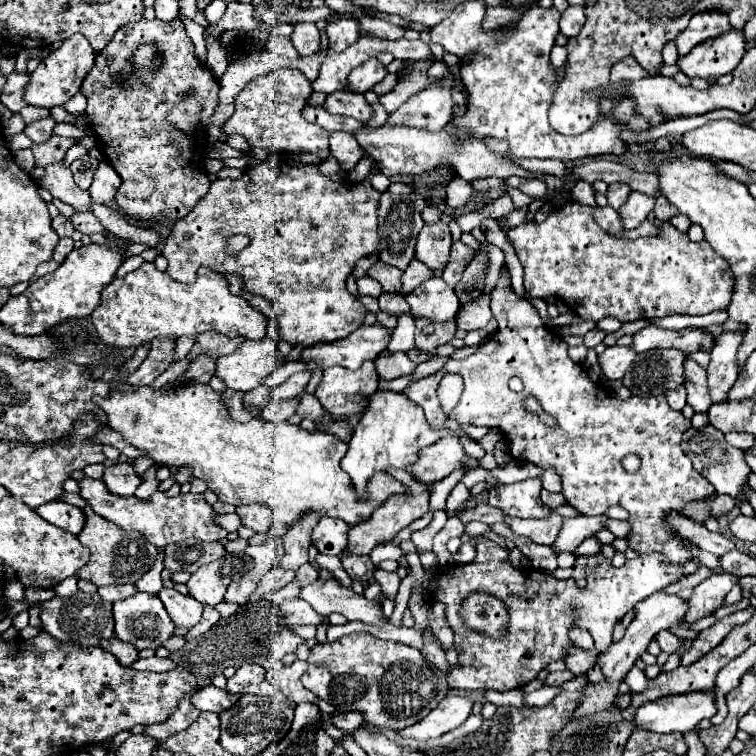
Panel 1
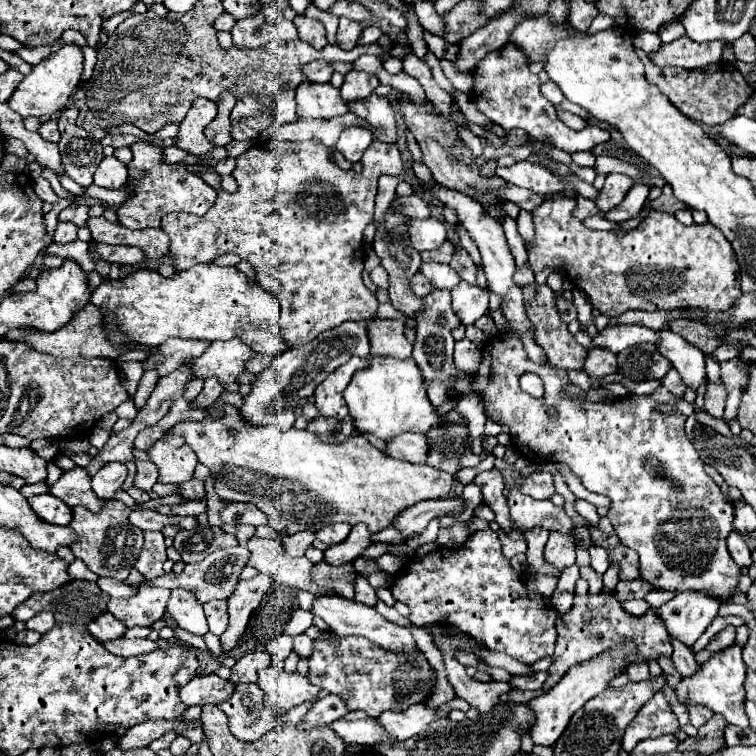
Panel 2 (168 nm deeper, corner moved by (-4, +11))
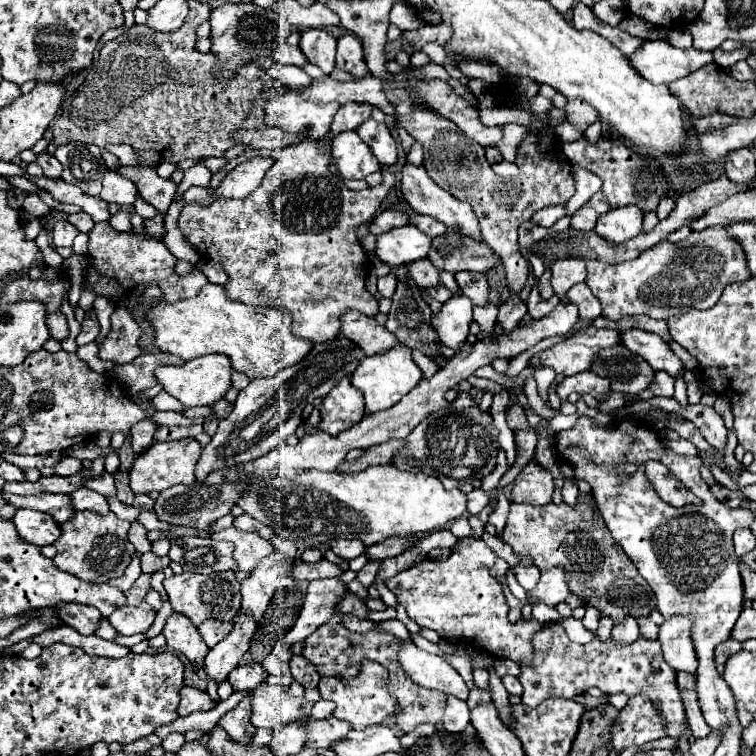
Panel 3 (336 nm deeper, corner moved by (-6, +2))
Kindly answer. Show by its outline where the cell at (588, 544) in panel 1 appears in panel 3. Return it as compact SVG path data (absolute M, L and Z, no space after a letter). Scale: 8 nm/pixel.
M566 480L564 486L562 486L562 498L566 504L574 506L576 504L576 498L578 498L578 486L574 480Z

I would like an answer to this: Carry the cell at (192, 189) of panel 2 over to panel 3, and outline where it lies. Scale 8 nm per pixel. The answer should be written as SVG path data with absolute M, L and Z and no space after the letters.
M162 214L154 216L152 220L144 220L144 226L146 226L146 230L148 230L150 236L154 236L154 238L162 238L164 236L164 220L162 220Z

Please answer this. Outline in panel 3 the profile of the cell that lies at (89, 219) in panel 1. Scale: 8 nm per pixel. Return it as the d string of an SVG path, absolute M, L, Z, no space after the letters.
M124 210L112 214L110 224L112 224L116 230L122 230L122 232L130 232L130 230L132 230L132 226L130 226L130 214L124 212Z

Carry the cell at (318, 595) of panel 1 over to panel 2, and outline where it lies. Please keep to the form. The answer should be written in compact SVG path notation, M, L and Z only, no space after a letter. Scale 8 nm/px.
M248 539L250 559L248 565L256 567L258 571L270 573L276 581L296 587L302 591L310 591L314 595L336 595L336 593L324 593L316 581L312 581L312 569L314 563L306 557L290 557L282 545L276 539Z

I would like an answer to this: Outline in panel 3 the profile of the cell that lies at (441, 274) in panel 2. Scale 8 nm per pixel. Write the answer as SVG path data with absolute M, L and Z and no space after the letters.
M428 258L412 262L412 264L406 264L406 272L410 272L410 278L420 288L430 288L430 286L438 286L440 284L438 268L434 268Z

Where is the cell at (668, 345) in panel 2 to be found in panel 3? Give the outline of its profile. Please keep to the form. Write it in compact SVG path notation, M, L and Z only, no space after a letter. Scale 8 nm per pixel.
M640 328L624 330L620 334L622 334L622 346L626 346L632 354L642 356L654 370L664 370L674 378L684 374L680 358L670 350L670 346L658 334L644 332Z

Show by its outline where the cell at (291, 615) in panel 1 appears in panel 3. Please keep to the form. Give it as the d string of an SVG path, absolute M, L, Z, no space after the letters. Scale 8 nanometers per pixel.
M402 640L398 662L416 684L456 696L460 700L468 700L470 690L466 688L462 676L444 658L422 652L414 642Z

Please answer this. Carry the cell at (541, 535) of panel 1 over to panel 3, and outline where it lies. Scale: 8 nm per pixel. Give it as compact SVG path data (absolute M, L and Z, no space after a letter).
M548 624L540 630L540 634L534 634L534 662L530 662L530 666L520 666L520 676L518 676L524 692L522 692L522 704L534 708L538 706L542 700L546 698L574 698L576 694L586 692L590 686L600 688L604 694L628 694L628 696L636 696L642 694L644 698L650 698L650 702L654 702L654 706L658 710L662 710L666 722L668 722L668 734L670 738L676 740L678 746L678 738L686 732L688 724L686 724L686 712L682 706L682 698L680 692L676 688L676 672L672 666L666 664L664 656L662 656L662 648L658 642L648 642L644 638L638 638L634 644L630 646L618 646L612 640L600 642L596 636L590 644L580 646L568 640L564 628L560 624Z

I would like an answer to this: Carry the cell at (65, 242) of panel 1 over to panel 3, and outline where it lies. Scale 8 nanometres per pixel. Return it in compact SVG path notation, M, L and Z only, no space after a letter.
M58 220L52 226L52 242L54 246L72 246L72 240L78 236L78 228L68 224L66 220Z

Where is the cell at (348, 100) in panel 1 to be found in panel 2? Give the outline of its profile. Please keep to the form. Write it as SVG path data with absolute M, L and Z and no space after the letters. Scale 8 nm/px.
M372 93L366 99L348 103L348 109L352 113L356 113L358 117L366 119L372 127L376 127L380 131L380 137L386 137L386 139L378 139L378 141L396 143L396 119L394 119L392 103L388 101L388 97L380 97L376 93Z

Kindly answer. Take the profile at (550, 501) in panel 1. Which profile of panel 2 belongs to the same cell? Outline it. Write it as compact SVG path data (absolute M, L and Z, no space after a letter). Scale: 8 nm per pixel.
M534 473L526 483L522 485L522 493L534 497L534 499L550 499L556 489L554 489L554 477L552 473Z

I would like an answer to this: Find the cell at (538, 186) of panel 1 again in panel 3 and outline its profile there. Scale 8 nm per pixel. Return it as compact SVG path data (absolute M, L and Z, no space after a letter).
M502 160L498 164L492 164L492 170L502 178L514 178L518 174L518 166L512 164L512 162L506 162L506 160Z

